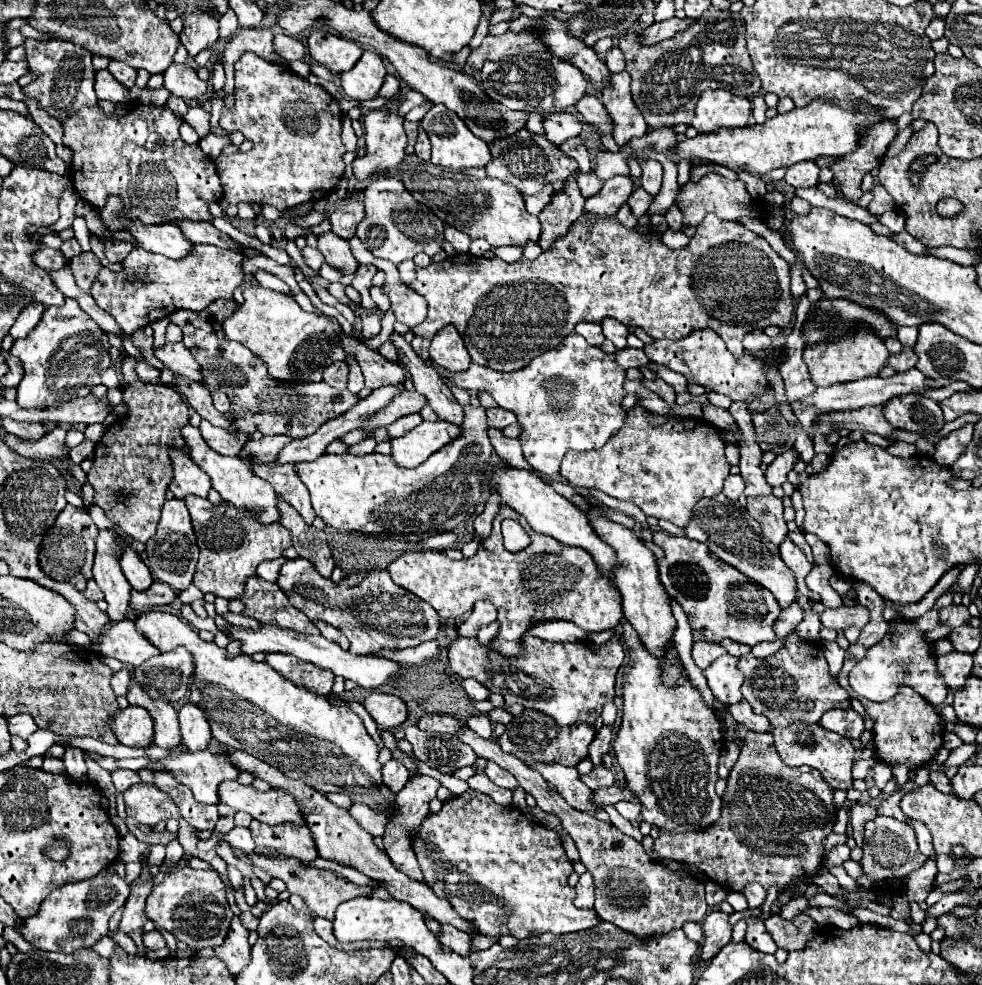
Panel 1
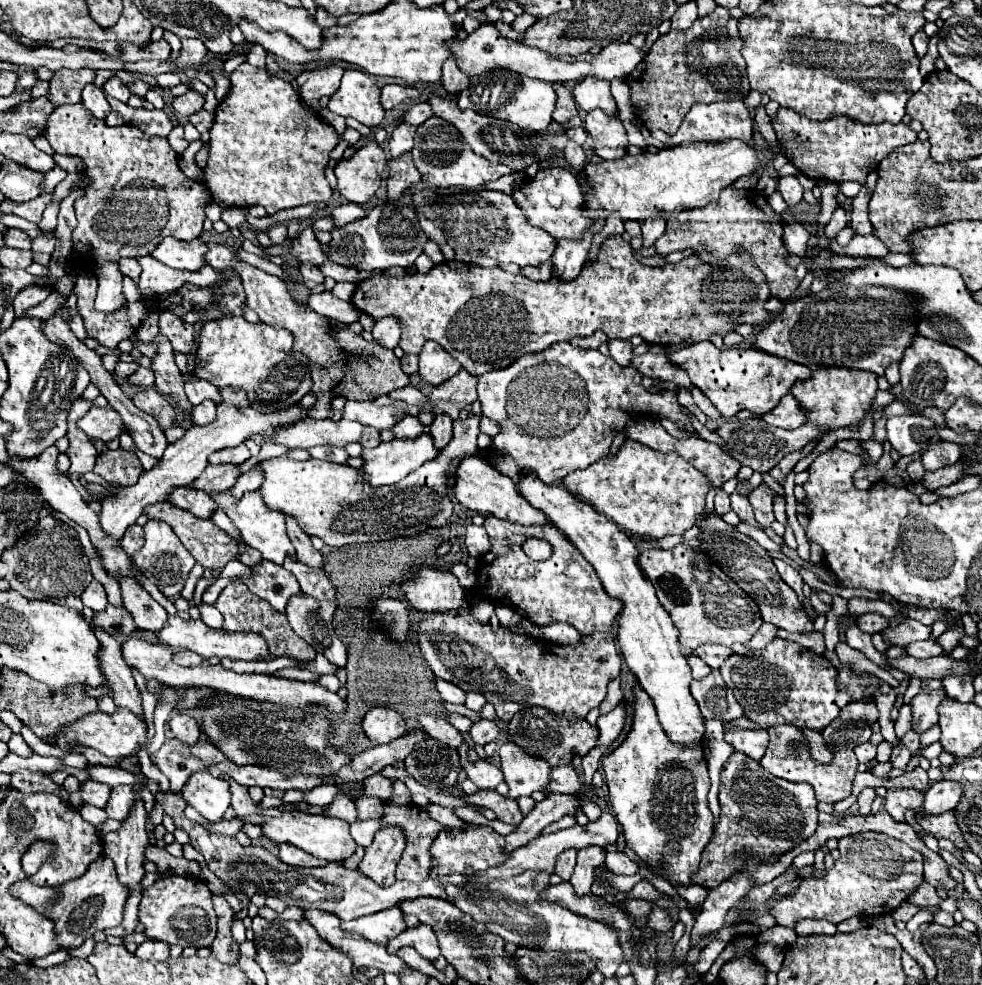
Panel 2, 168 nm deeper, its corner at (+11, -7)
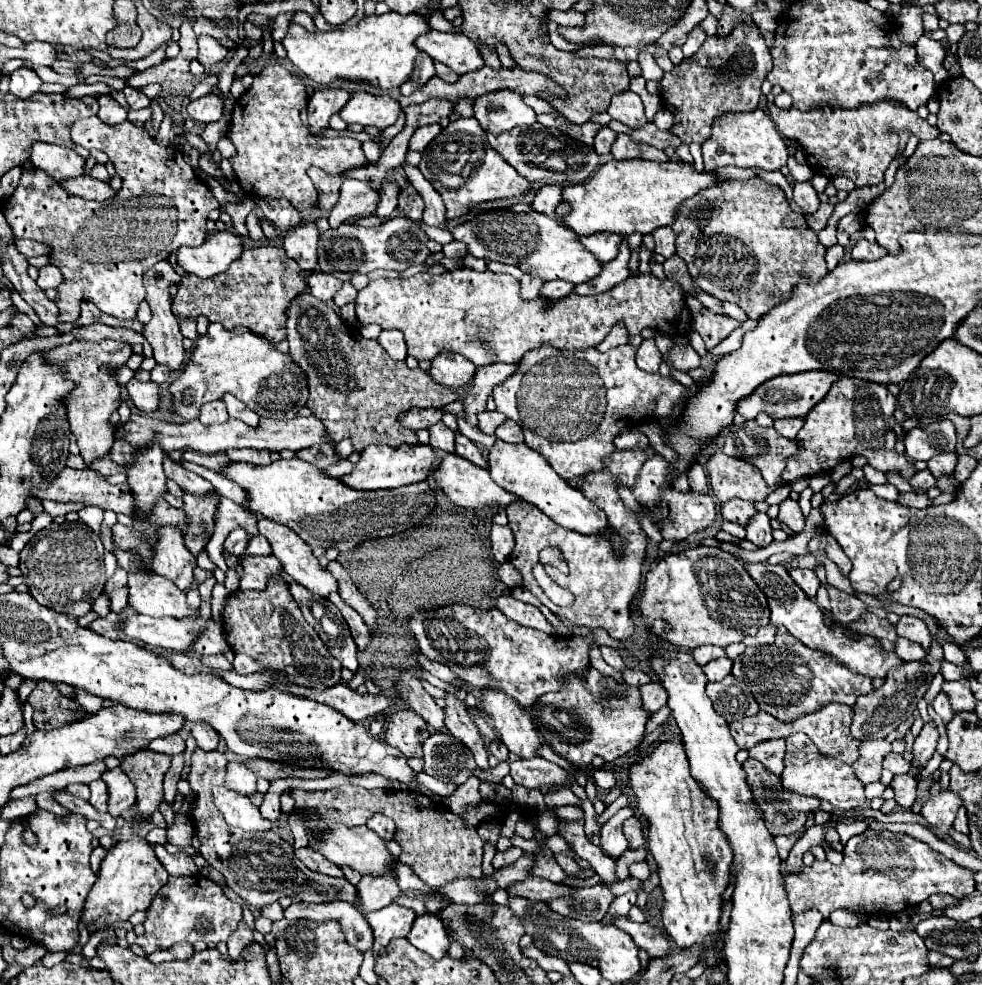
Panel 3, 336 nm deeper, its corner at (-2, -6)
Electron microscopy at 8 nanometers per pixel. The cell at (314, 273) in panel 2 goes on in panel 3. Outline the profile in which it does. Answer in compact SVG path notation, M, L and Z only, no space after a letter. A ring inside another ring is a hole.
M313 273L309 275L307 283L309 283L307 291L321 301L331 301L341 287L341 281L331 273Z

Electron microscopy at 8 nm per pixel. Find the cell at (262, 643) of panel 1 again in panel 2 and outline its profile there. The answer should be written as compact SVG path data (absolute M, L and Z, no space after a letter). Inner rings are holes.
M170 616L164 624L164 628L158 634L158 640L166 646L174 646L180 650L192 650L198 652L204 658L212 658L218 656L228 658L228 660L272 660L274 656L270 656L268 644L264 640L264 636L258 636L256 632L226 632L226 630L214 630L210 626L206 626L202 620L182 620L178 616Z

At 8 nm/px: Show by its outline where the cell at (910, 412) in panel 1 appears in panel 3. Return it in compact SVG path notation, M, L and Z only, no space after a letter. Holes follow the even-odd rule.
M945 419L941 423L919 425L907 433L905 453L915 461L929 461L939 453L955 451L955 425Z

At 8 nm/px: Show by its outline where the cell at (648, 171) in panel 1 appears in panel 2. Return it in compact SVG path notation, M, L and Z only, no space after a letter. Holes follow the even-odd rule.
M648 218L642 222L642 246L648 248L652 246L666 230L666 220L664 218Z

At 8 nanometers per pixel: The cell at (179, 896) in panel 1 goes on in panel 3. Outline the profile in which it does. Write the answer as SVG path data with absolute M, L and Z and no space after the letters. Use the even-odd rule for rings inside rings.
M203 875L191 877L169 877L169 883L163 885L153 899L147 919L145 933L137 937L137 945L145 953L155 953L173 947L175 943L219 943L227 941L227 937L237 929L241 921L239 903L231 901L223 889Z

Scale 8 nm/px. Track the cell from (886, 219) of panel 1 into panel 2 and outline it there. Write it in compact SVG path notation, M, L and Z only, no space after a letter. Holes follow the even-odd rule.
M863 186L853 199L850 224L856 230L856 234L874 234L874 226L868 220L868 203L871 195L869 190Z

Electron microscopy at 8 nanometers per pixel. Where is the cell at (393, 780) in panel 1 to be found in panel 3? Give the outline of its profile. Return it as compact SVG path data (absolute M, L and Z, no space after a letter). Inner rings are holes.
M381 813L373 815L373 817L367 821L367 827L369 827L371 831L375 831L375 833L377 833L381 839L385 839L385 841L391 841L391 839L395 837L395 821L389 819L389 817L385 817L385 815L381 815Z

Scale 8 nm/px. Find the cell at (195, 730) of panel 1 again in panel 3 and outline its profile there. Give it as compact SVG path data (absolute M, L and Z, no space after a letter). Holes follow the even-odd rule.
M197 723L191 733L193 733L193 739L197 741L197 747L201 747L203 751L213 751L213 749L217 749L219 733L217 733L213 727L207 727L205 723Z

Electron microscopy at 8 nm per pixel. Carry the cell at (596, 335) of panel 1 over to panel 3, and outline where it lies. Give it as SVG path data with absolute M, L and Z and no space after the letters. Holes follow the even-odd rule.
M615 323L613 329L609 331L609 335L603 339L603 343L597 345L599 351L607 351L611 347L619 347L619 345L625 345L629 343L629 331L625 327L625 323Z

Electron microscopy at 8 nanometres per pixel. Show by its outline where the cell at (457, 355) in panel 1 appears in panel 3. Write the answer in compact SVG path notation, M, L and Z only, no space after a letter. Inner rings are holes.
M443 351L433 359L433 367L429 373L439 385L445 385L449 389L465 389L471 383L475 371L477 367L471 361L463 359L461 355Z

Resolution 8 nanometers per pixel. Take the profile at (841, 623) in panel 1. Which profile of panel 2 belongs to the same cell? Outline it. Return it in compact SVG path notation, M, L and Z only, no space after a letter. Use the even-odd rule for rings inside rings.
M868 612L868 614L860 614L858 616L858 628L866 634L874 634L880 632L884 628L888 628L888 620L876 612Z

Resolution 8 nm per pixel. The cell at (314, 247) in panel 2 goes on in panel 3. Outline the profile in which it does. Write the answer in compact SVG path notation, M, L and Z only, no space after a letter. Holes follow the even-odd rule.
M315 223L297 225L283 237L283 249L291 259L299 263L303 271L313 271L317 267L317 243L319 231Z

